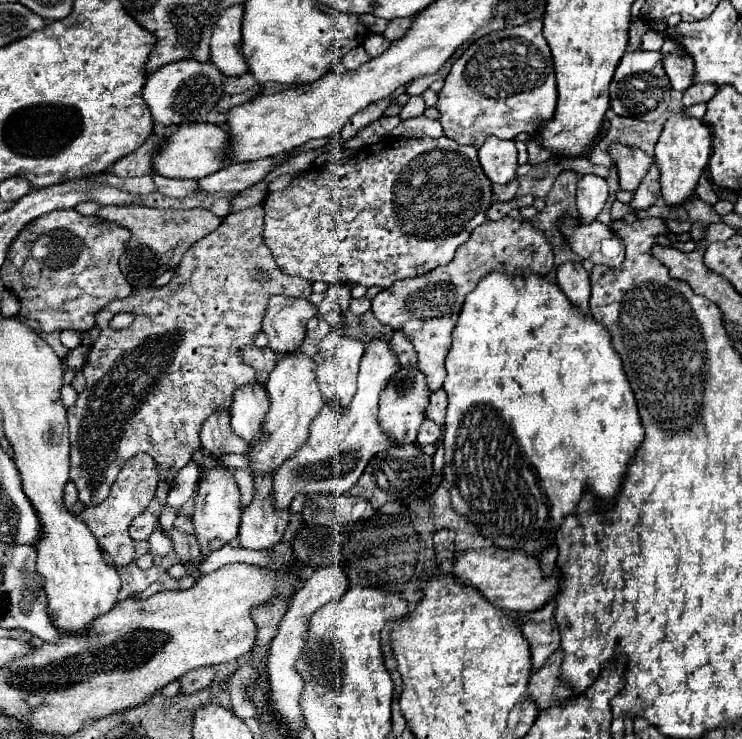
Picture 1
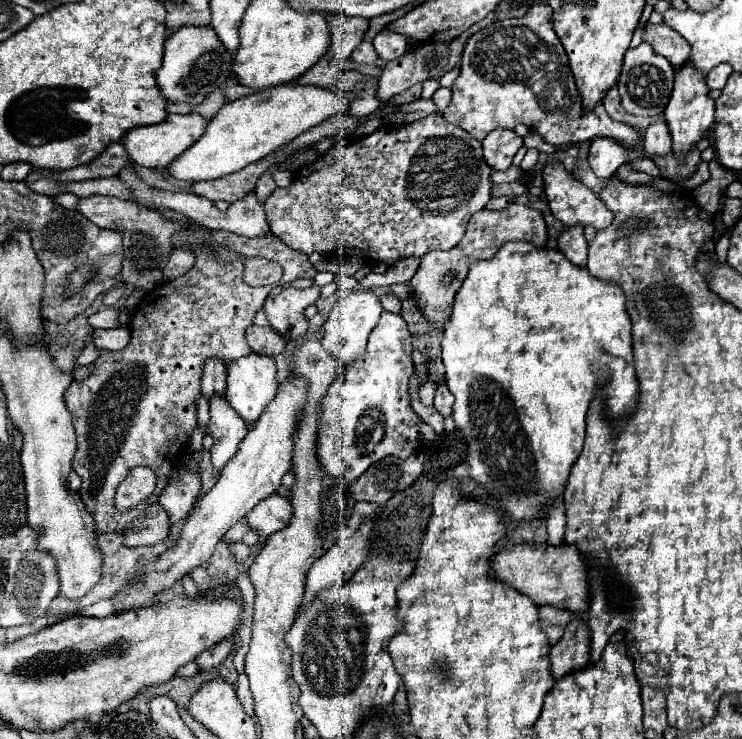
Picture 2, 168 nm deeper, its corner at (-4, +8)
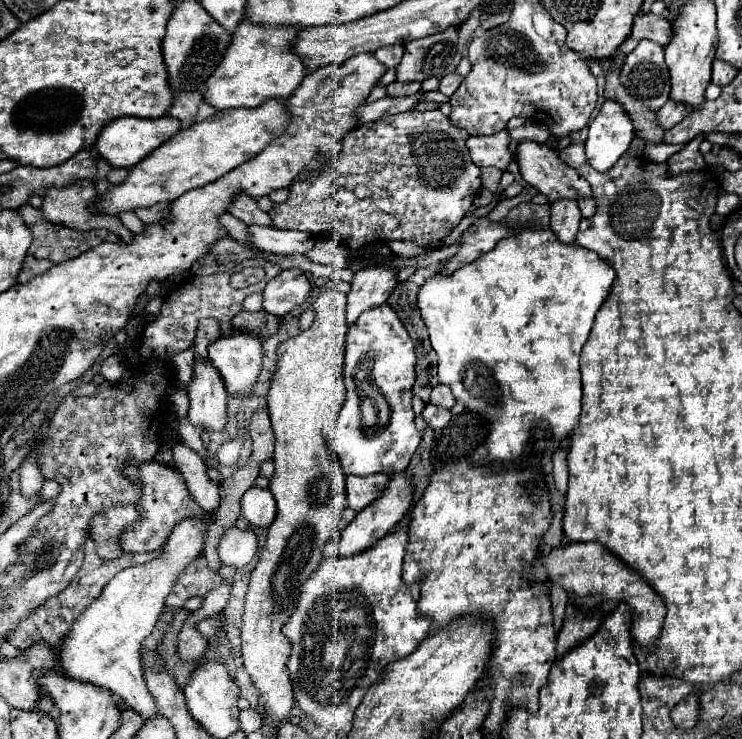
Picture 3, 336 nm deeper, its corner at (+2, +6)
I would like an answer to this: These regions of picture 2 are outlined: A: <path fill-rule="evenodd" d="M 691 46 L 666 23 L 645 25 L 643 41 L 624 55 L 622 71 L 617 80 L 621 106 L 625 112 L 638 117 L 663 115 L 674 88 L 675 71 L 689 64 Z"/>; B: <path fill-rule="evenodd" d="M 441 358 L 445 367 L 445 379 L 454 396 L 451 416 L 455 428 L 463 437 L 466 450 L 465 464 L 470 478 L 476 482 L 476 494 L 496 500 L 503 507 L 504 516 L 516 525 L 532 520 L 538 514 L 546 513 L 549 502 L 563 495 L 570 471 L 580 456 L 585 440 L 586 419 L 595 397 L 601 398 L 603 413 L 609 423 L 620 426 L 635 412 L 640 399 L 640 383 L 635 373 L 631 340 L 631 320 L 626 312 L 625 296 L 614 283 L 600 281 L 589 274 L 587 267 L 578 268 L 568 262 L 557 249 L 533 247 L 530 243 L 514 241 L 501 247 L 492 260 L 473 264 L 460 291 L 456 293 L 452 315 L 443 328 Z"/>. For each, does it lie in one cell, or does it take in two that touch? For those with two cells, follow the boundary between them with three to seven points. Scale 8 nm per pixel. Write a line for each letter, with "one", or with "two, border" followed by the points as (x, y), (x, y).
A: two, border (643, 41), (661, 55), (675, 70)
B: one

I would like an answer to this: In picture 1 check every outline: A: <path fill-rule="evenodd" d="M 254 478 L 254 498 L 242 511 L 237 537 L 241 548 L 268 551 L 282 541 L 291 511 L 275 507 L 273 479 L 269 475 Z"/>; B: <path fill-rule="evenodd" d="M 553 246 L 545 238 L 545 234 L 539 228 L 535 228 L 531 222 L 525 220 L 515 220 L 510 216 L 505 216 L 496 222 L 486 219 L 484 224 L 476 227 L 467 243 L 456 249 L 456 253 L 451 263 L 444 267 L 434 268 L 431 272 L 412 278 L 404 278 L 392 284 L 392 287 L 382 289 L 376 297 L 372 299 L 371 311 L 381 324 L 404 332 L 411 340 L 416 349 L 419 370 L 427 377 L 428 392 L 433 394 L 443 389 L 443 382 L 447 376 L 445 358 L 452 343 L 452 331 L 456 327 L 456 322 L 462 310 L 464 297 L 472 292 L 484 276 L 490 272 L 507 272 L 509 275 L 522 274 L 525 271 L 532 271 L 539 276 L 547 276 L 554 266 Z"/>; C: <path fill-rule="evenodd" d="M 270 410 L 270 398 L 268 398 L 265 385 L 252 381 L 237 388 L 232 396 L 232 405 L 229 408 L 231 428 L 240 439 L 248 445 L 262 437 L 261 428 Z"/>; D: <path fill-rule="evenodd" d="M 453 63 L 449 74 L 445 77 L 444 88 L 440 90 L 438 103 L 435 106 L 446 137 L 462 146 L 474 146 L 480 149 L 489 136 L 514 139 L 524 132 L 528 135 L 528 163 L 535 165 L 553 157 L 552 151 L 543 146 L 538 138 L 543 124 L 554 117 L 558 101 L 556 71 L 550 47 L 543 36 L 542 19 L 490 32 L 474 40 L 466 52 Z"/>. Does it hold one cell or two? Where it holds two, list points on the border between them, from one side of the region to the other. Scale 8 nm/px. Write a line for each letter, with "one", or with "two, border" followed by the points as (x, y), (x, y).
A: one
B: one
C: one
D: one

